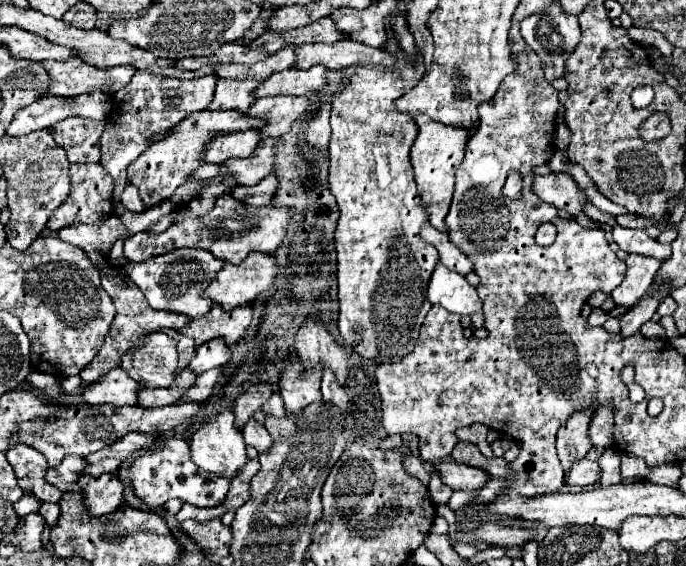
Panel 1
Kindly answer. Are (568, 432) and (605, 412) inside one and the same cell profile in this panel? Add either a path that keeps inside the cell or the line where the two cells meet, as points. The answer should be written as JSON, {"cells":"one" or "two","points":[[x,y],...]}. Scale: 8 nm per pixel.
{"cells":"two","points":[[594,448],[593,442],[589,439],[588,434],[589,427],[591,426],[594,414],[596,413],[596,407]]}

